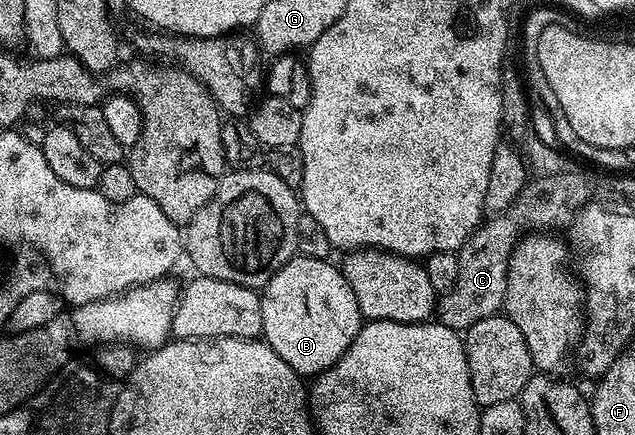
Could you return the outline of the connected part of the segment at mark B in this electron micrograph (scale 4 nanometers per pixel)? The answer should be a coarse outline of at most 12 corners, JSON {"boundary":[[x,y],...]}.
{"boundary":[[296,255],[261,289],[262,340],[303,379],[359,334],[330,260]]}

